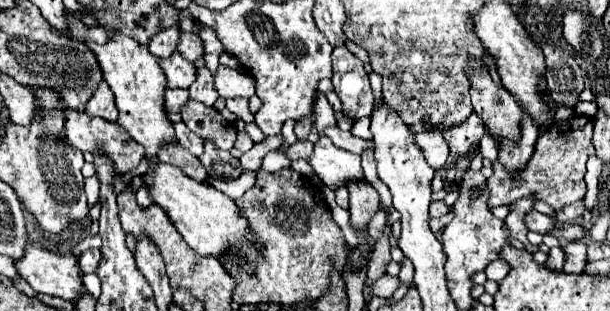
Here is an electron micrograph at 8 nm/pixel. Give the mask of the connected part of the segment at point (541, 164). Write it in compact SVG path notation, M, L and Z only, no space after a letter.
M572 117L562 123L552 123L544 135L538 137L536 151L528 163L528 167L512 175L504 171L504 167L494 161L492 163L492 177L488 179L488 191L490 207L498 205L510 205L512 201L526 197L526 195L536 195L536 199L548 203L552 209L562 209L566 205L572 205L586 195L586 183L584 183L584 173L586 173L586 159L594 155L592 147L592 119L588 117Z

